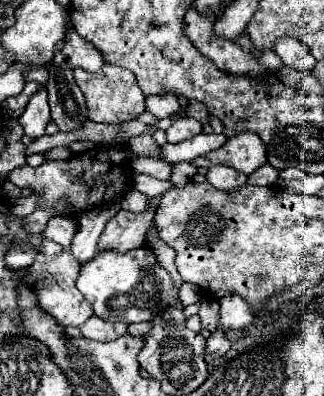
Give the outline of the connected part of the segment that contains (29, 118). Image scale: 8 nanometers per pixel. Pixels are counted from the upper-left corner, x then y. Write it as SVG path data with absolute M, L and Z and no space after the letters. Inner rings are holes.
M41 89L35 95L31 95L23 115L17 119L19 125L23 127L25 135L37 139L41 137L41 133L45 131L47 123L49 123L51 115L49 115L49 103L47 103L47 91Z

